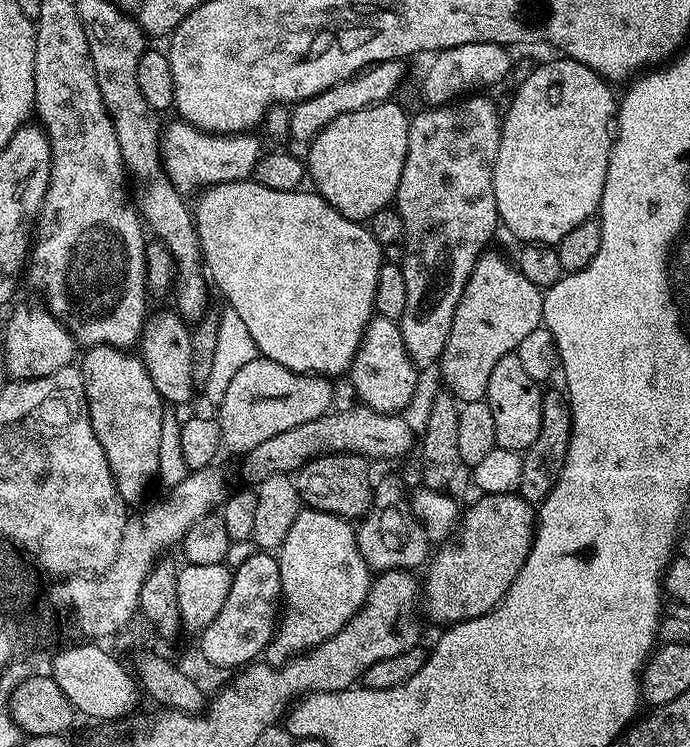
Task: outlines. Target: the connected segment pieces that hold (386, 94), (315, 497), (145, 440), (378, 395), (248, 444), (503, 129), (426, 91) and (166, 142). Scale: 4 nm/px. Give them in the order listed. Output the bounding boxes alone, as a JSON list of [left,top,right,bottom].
[[291,60,406,142],[294,452,374,522],[78,344,166,506],[346,315,418,413],[218,358,333,454],[492,58,618,246],[420,44,514,106],[160,123,262,194]]

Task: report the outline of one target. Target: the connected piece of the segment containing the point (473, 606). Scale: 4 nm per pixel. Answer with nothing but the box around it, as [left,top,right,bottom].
[422,492,534,626]

